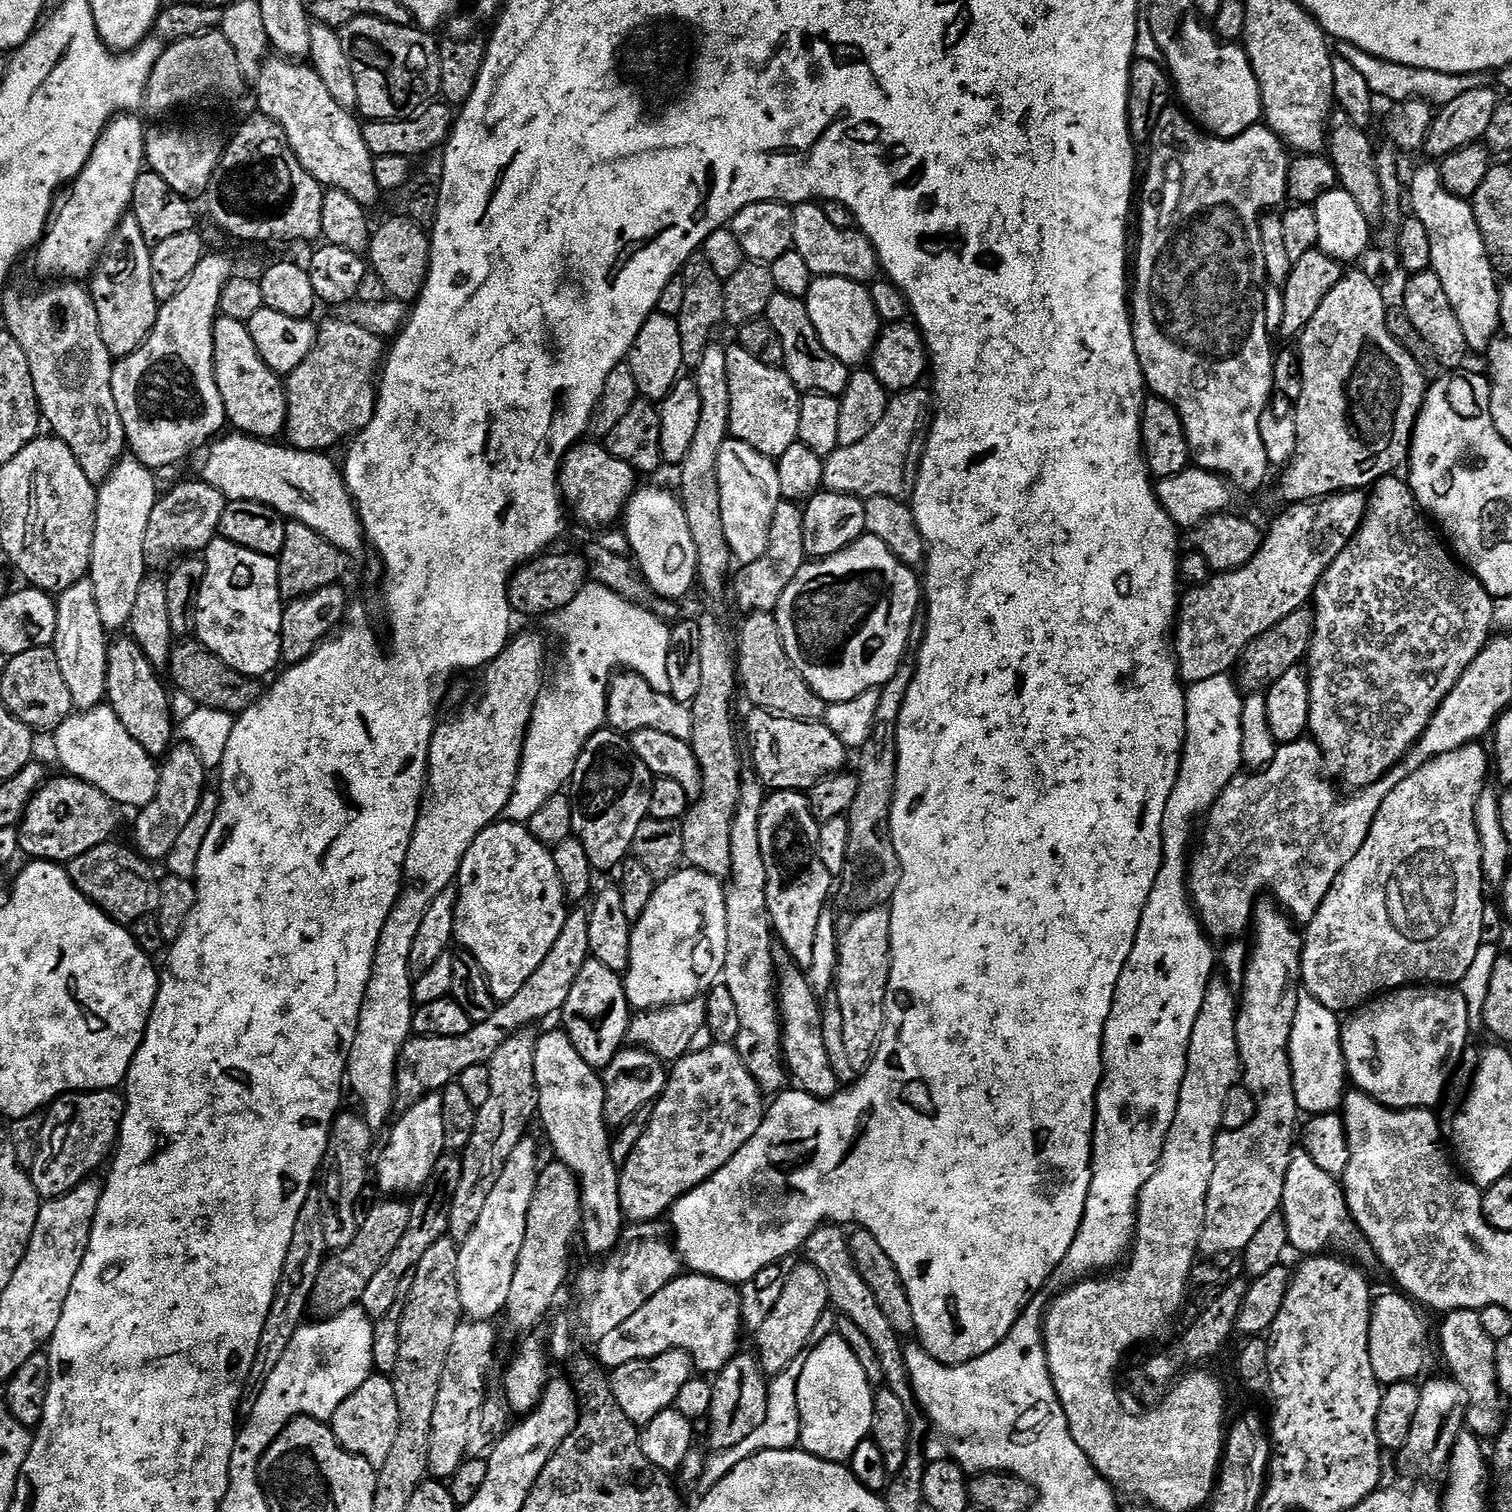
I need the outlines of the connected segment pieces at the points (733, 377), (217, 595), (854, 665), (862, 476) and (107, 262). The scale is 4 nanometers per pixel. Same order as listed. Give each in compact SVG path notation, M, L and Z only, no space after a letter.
M743 346L728 348L728 373L730 374L730 416L727 427L732 427L731 435L737 439L744 439L748 444L759 449L760 452L773 458L779 458L790 450L790 446L799 441L798 414L802 399L801 389L791 380L783 367L768 364L760 360L750 350Z
M223 538L211 540L202 559L204 577L196 607L195 639L244 676L261 678L267 672L275 673L276 663L282 660L282 614L286 607L280 594L279 559Z
M865 534L854 543L847 544L845 548L831 553L829 556L822 556L805 563L804 568L798 570L794 582L790 582L790 586L786 586L779 604L774 609L774 615L780 627L782 642L786 646L788 657L794 662L797 670L804 675L808 685L815 690L821 701L825 705L829 705L849 700L851 696L856 696L859 692L865 692L867 688L879 688L881 684L887 682L895 674L901 660L904 659L908 652L908 635L912 629L914 618L921 611L921 608L922 580L917 569L901 560L893 551L891 545L883 541L882 538L873 534Z
M917 386L895 393L888 401L886 414L882 414L882 422L878 422L862 442L843 445L825 459L825 485L864 498L907 493L920 472L920 459L928 444L928 429L933 419L934 396L929 389L927 392L924 386Z
M125 215L120 221L120 227L116 229L114 240L115 243L124 245L117 252L109 251L97 263L90 276L90 298L98 312L102 342L106 342L112 357L119 358L129 356L131 352L138 350L138 346L142 346L142 342L146 342L146 338L152 333L152 327L156 325L161 301L154 294L152 248L142 234L135 216Z

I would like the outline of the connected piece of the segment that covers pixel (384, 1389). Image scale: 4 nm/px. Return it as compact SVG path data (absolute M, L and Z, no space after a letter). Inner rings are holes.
M373 1374L369 1376L342 1406L330 1417L332 1433L336 1435L346 1450L364 1456L373 1466L386 1462L386 1454L390 1454L394 1442L398 1438L400 1425L399 1395L391 1375Z

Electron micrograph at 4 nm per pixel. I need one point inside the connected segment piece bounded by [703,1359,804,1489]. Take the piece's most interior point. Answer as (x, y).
(782, 1427)

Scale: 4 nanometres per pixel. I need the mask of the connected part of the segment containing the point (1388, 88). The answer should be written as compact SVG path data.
M1341 43L1339 48L1339 59L1350 62L1356 69L1361 71L1362 76L1366 78L1366 82L1377 97L1389 96L1389 101L1392 102L1408 100L1411 96L1422 96L1433 106L1443 106L1454 102L1454 98L1458 98L1458 94L1466 94L1466 90L1485 88L1493 83L1492 78L1494 76L1492 72L1467 72L1465 76L1446 74L1438 70L1422 70L1421 68L1395 64L1389 60L1380 60L1376 56L1371 56L1366 50L1362 50L1357 44Z

